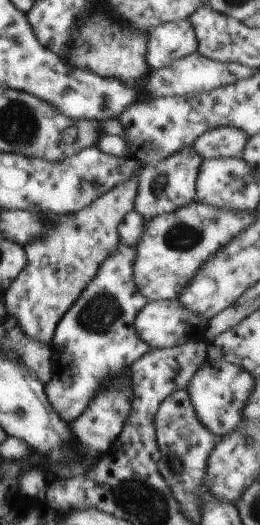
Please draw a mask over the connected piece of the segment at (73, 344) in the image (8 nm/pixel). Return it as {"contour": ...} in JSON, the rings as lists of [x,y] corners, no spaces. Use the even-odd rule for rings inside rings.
{"contour":[[[136,210],[125,215],[118,225],[118,252],[100,266],[98,276],[80,293],[56,327],[52,338],[52,378],[44,390],[52,410],[66,422],[84,412],[100,382],[108,376],[118,376],[124,366],[130,366],[151,349],[135,329],[137,314],[149,303],[133,279],[133,264],[146,224],[144,216]]]}

